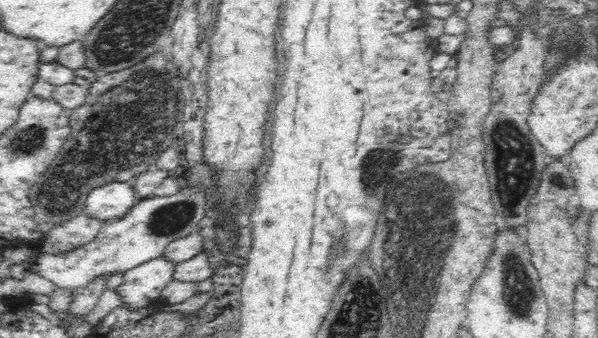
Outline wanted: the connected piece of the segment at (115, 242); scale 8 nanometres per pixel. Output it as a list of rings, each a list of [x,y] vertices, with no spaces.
[[[182,184],[172,196],[150,196],[139,200],[123,217],[104,223],[94,240],[76,250],[60,254],[32,254],[28,258],[30,271],[50,280],[57,288],[76,294],[102,274],[123,274],[140,264],[163,256],[164,249],[170,242],[199,229],[198,224],[206,216],[206,208],[208,194]]]

